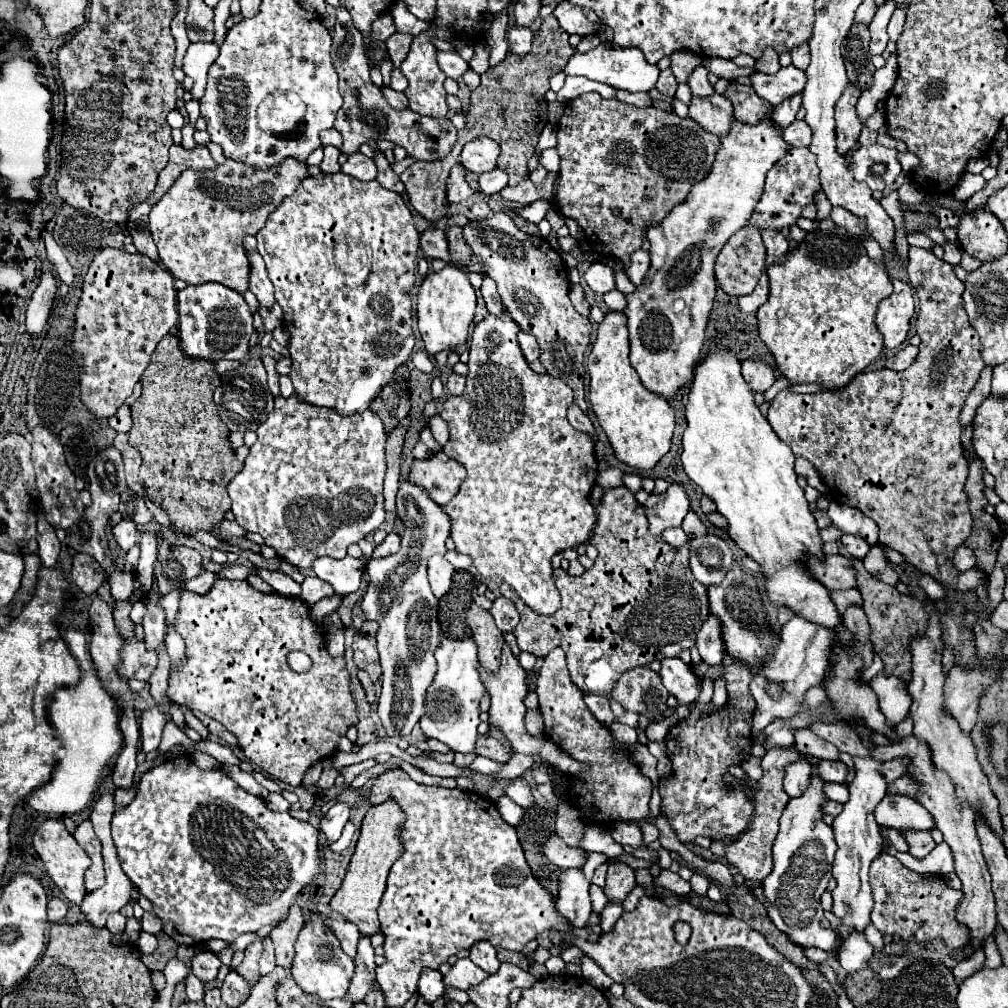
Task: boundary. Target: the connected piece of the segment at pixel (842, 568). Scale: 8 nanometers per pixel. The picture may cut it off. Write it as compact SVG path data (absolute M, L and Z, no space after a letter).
M827 556L823 562L817 558L809 558L807 562L811 574L829 590L849 590L857 588L855 568L849 558L843 556Z

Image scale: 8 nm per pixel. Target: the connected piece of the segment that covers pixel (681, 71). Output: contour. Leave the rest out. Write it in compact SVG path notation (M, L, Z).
M687 50L675 52L669 58L671 58L671 72L677 78L677 82L687 82L691 70L701 62L699 56L695 56L695 54L687 52Z

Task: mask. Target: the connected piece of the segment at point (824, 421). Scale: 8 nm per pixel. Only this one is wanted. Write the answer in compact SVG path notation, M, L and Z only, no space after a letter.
M909 248L909 280L919 296L919 314L917 314L917 322L915 322L915 330L921 338L921 346L919 346L919 356L917 360L903 372L893 372L893 370L887 370L887 368L881 368L881 370L873 370L873 372L861 372L857 374L843 390L821 390L817 394L795 394L791 392L789 388L783 388L773 404L769 406L769 414L767 414L767 420L773 428L773 432L785 442L791 446L793 454L795 456L803 456L807 458L815 468L817 472L821 474L823 482L827 484L827 488L833 492L833 500L841 502L841 504L847 504L851 508L857 508L861 510L863 514L867 514L869 518L873 518L879 526L879 542L897 550L903 560L911 566L915 566L921 574L929 574L933 576L943 588L945 588L945 602L953 608L955 614L943 614L941 616L941 628L943 628L943 634L941 634L941 640L945 644L945 648L951 648L953 654L955 654L955 666L963 668L965 670L971 670L975 666L975 642L973 642L973 632L971 628L965 624L965 604L957 602L957 576L959 576L959 570L953 566L953 556L955 556L955 548L961 546L969 534L971 534L971 526L973 526L973 518L969 514L969 496L965 492L965 480L967 480L967 472L969 472L969 464L967 460L963 458L963 444L961 444L961 426L959 426L959 412L961 412L961 406L969 394L969 390L975 386L975 382L979 380L979 372L983 370L985 362L981 358L981 342L979 342L979 336L975 332L975 328L971 326L969 318L967 318L967 312L963 308L963 282L955 276L951 264L947 264L945 260L939 260L935 258L933 252L925 250L925 248Z

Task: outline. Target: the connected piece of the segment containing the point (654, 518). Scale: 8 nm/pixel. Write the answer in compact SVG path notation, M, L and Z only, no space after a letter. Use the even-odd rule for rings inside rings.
M671 484L663 494L649 494L643 508L649 518L651 534L661 534L665 528L681 526L689 512L689 498L681 484Z

